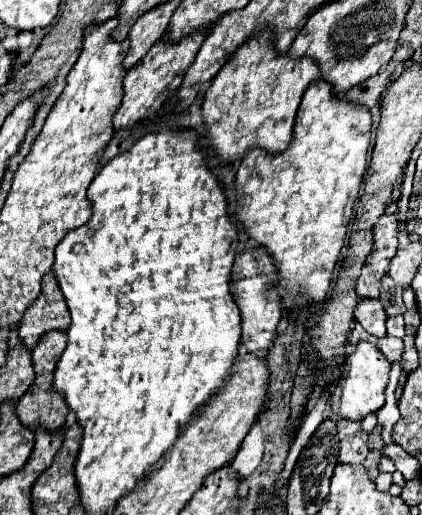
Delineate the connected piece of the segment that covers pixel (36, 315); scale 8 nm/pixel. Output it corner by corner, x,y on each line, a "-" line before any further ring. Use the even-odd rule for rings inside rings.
49,271
43,277
43,293
27,307
23,321
19,325
21,341
27,349
33,349
41,335
51,329
67,329
71,325
71,317
67,311
67,303
55,279
55,273

